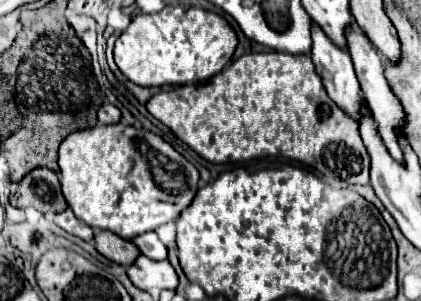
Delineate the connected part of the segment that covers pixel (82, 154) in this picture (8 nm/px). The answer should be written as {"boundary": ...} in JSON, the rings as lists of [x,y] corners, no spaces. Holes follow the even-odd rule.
{"boundary":[[[125,123],[71,133],[58,150],[61,191],[79,221],[123,239],[175,221],[197,193],[199,171],[159,135]],[[141,151],[151,151],[151,159]]]}

